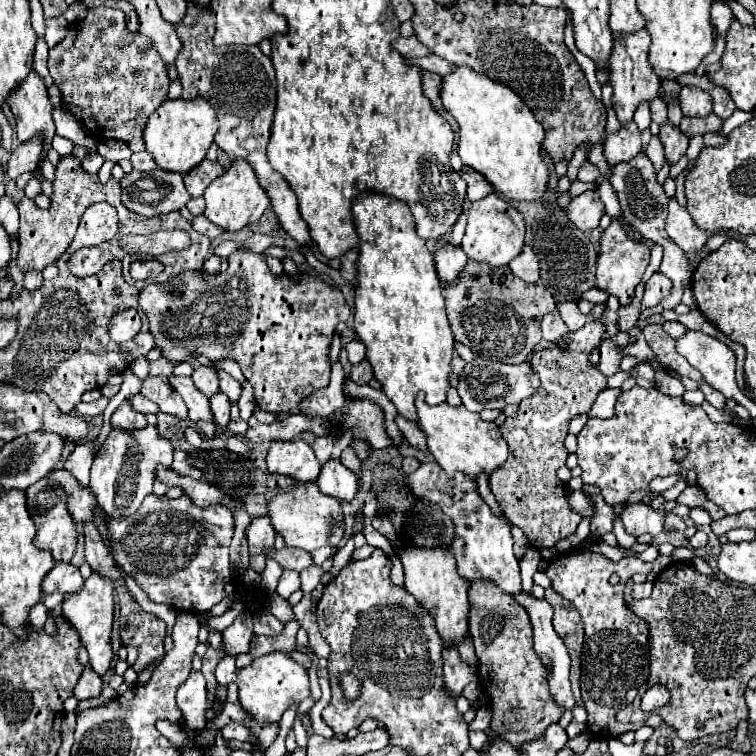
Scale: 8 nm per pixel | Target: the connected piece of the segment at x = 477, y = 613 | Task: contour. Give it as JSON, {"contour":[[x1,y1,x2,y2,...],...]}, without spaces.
{"contour":[[477,579,471,583,469,603,469,633,479,657,479,683,491,701,489,709,493,719,489,733,503,737,519,749,523,743,541,739,549,725,559,723,565,709,559,707,549,693,549,669,539,661,539,655,535,655,529,615,515,597,499,589,491,579]]}

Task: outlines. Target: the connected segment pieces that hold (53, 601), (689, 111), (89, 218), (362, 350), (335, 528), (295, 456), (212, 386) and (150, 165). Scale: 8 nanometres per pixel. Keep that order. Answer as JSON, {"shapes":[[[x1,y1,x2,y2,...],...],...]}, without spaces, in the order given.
{"shapes":[[[62,593,44,594,42,595,42,602,49,611,59,609,66,595]],[[681,87,679,103,683,109,683,115,689,117,705,117,711,113,711,95,699,87]],[[95,203,85,211,79,227,117,227,117,211,109,203]],[[359,339,349,341,349,343,345,345,345,349,347,349,347,353,349,353,349,361,351,361,353,365,357,365,359,361,363,361,363,359,365,359,367,347,363,347,363,343,361,343]],[[317,483,297,485,289,493,273,497,269,501,269,517,275,531,285,537,287,547,301,547,305,551,313,551,323,545,339,545,345,535,342,506,335,497,321,493]],[[303,439,293,441,273,441,267,453,267,469,271,473,293,475,297,481,315,481,321,463,317,461,311,445]],[[197,367,197,371,193,371,191,379,199,387,199,391,203,391,207,397,211,397,219,391,219,379,217,379,217,371,213,367]],[[141,151,141,153,133,153,130,158,133,163,133,169,137,171,153,171,157,168,155,159,147,153,147,151]]]}

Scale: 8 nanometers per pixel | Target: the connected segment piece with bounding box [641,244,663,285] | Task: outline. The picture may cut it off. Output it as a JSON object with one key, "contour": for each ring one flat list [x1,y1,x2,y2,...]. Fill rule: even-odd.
{"contour":[[655,244,651,250,650,263,641,279,642,284,645,285,651,276,659,269,662,258,663,248,659,244]]}

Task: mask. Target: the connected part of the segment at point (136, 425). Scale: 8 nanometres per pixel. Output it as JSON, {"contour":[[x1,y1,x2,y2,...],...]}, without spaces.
{"contour":[[131,397,125,399,119,409,113,413,111,417,111,425,117,427,117,429,141,429,141,427,147,427,147,419,143,413,135,411,131,407]]}

